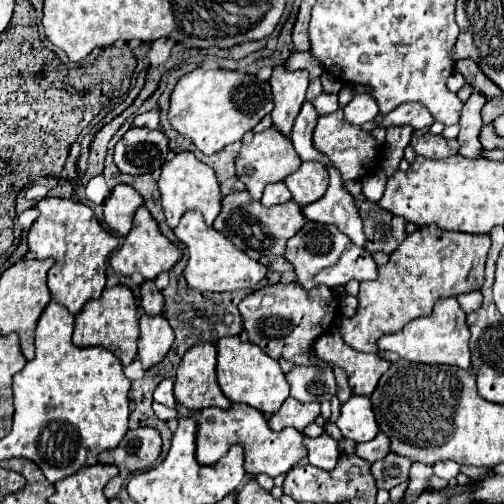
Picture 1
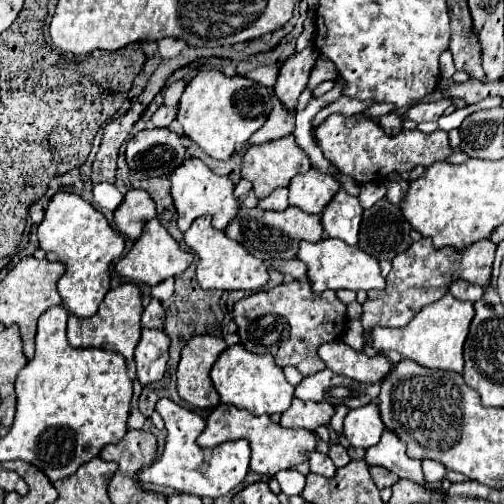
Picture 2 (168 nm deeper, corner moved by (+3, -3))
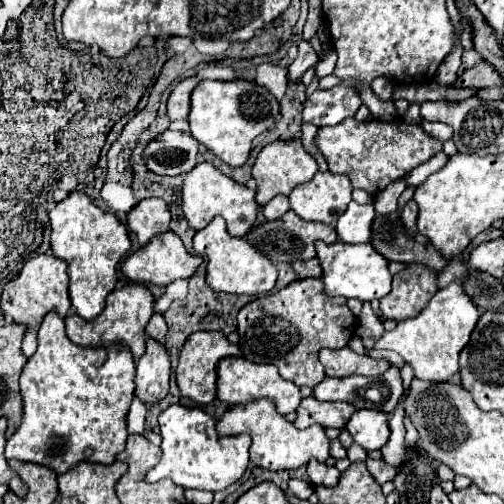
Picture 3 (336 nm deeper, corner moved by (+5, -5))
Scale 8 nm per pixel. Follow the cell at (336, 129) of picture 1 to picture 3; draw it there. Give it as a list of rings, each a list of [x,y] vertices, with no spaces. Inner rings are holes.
[[[354,118],[336,126],[320,128],[316,134],[316,146],[324,154],[332,174],[346,174],[354,188],[362,188],[372,196],[442,150],[442,142],[426,134],[418,124],[406,124],[404,120],[356,122]]]

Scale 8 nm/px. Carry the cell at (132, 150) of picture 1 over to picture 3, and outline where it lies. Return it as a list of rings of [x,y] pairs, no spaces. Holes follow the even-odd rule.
[[[160,132],[142,152],[146,168],[160,176],[186,174],[196,166],[198,142],[188,132]]]

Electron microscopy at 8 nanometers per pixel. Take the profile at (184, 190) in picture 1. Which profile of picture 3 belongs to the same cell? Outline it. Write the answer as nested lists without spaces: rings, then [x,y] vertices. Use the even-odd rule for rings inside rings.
[[[200,162],[188,174],[184,174],[182,212],[194,230],[204,228],[214,216],[222,216],[232,236],[244,236],[250,230],[250,226],[256,222],[256,214],[258,214],[254,194],[256,194],[254,190],[218,172],[210,162]]]

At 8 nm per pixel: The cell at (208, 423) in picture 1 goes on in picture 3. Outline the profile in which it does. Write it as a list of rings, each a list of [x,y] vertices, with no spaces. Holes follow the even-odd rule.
[[[256,400],[248,406],[232,406],[216,424],[218,436],[238,436],[250,434],[250,462],[264,470],[296,470],[302,464],[308,464],[312,458],[324,462],[330,456],[330,440],[324,434],[324,428],[314,424],[306,430],[294,428],[282,414],[276,412],[270,400]]]

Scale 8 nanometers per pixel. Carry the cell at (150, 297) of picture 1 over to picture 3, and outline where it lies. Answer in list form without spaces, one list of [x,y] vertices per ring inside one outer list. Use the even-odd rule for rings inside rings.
[[[152,314],[150,322],[146,324],[146,334],[158,342],[164,342],[164,336],[166,336],[166,322],[162,318],[162,314]]]

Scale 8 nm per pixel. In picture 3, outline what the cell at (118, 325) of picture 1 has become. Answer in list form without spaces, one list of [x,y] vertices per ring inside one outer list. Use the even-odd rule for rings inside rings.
[[[126,284],[126,286],[108,294],[106,308],[94,320],[88,322],[80,316],[68,316],[66,318],[66,334],[74,344],[84,346],[84,348],[86,346],[88,348],[106,348],[110,344],[124,344],[130,348],[134,360],[138,360],[140,354],[144,352],[144,344],[146,344],[144,324],[152,316],[152,306],[154,306],[154,296],[150,294],[150,290],[146,286]]]

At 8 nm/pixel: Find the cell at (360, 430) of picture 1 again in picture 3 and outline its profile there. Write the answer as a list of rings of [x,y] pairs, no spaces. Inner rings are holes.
[[[356,410],[346,424],[354,442],[364,450],[380,450],[388,436],[388,422],[382,410]]]

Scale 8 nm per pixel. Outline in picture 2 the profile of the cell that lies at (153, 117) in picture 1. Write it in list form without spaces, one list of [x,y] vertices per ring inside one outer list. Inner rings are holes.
[[[160,106],[158,112],[156,112],[154,118],[152,118],[152,126],[158,126],[158,128],[170,126],[170,124],[176,120],[176,114],[178,114],[178,106],[174,106],[174,108],[170,108],[170,106]]]

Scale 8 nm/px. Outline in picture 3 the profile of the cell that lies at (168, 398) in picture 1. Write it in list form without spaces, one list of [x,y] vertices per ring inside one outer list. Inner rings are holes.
[[[180,404],[168,406],[160,416],[160,436],[162,436],[162,458],[148,470],[146,482],[154,484],[164,478],[170,478],[176,486],[196,488],[208,492],[220,492],[238,482],[248,468],[248,448],[250,436],[240,434],[232,438],[222,438],[216,434],[216,420],[206,414],[202,408],[186,408]]]

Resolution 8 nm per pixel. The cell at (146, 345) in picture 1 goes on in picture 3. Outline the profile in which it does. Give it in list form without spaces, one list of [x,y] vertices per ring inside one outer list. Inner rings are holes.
[[[152,338],[146,340],[146,350],[136,362],[136,396],[144,404],[154,404],[168,394],[170,356],[164,346]]]

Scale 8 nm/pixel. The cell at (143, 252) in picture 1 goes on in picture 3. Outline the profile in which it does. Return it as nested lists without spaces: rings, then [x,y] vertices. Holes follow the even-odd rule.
[[[166,232],[166,234],[158,234],[156,238],[152,238],[146,246],[142,246],[140,250],[132,252],[122,264],[120,264],[120,272],[136,282],[136,284],[156,284],[156,286],[168,286],[170,282],[178,280],[178,278],[190,278],[196,268],[202,264],[200,256],[192,256],[186,252],[182,240],[174,234],[174,232]]]

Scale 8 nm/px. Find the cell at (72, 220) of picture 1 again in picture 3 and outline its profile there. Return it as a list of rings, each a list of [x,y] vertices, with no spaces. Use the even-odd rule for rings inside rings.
[[[70,192],[66,200],[58,202],[50,212],[50,248],[54,256],[68,262],[68,276],[70,276],[70,302],[76,308],[78,316],[84,320],[94,320],[102,308],[106,296],[114,290],[118,282],[116,266],[130,250],[130,236],[126,226],[120,220],[96,208],[84,192]]]

